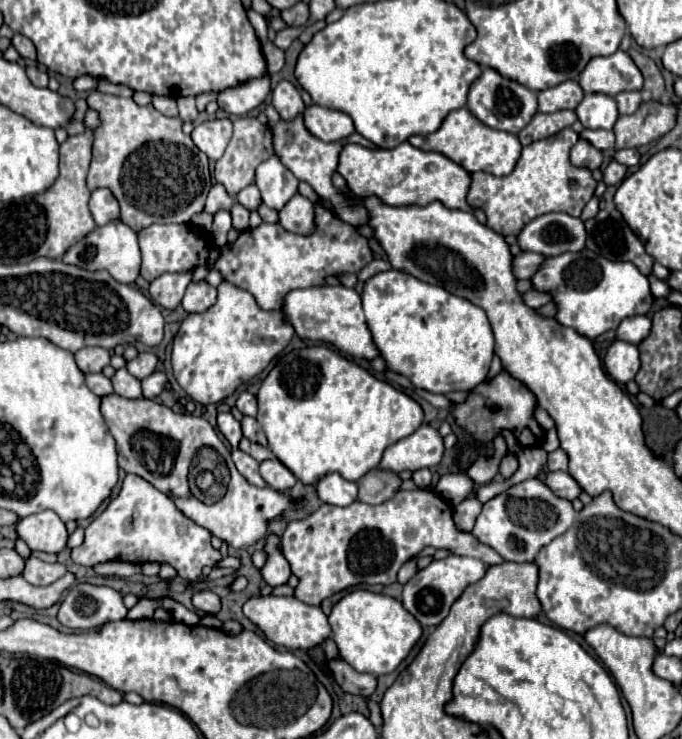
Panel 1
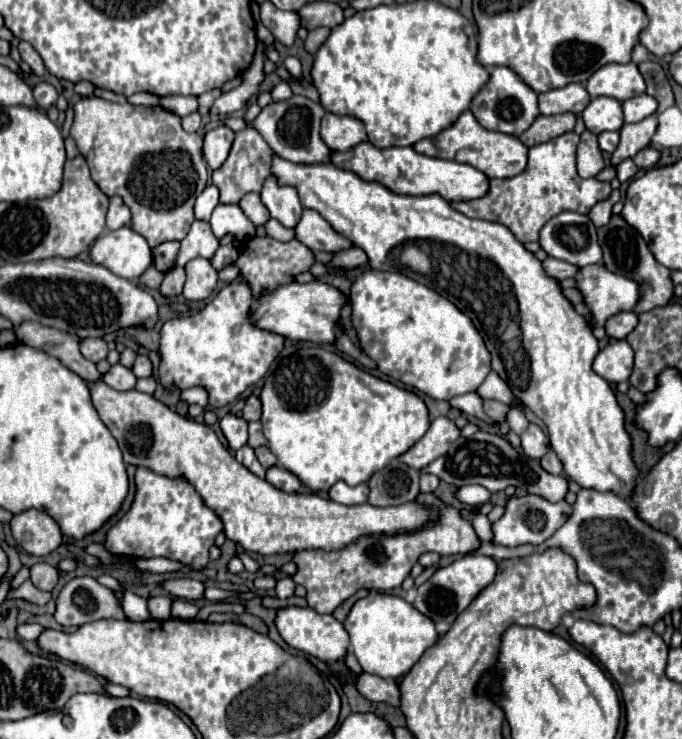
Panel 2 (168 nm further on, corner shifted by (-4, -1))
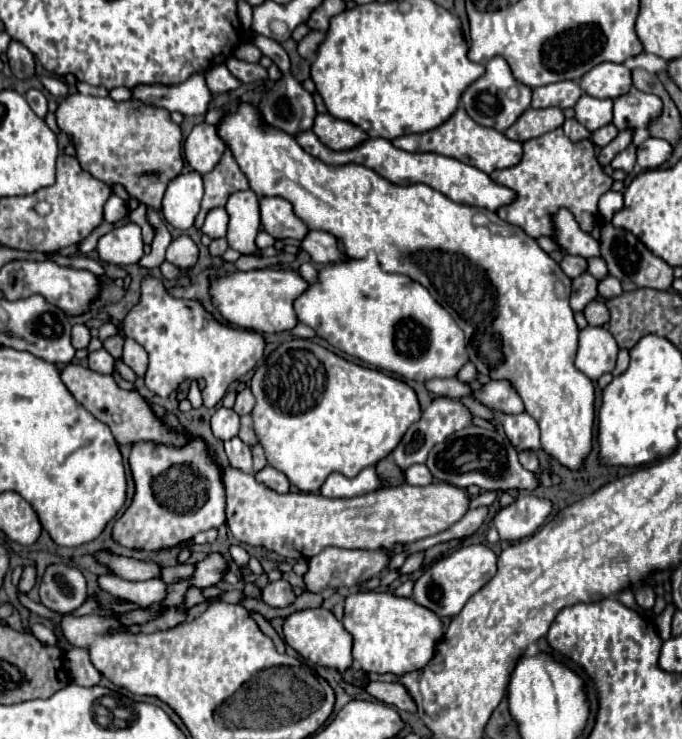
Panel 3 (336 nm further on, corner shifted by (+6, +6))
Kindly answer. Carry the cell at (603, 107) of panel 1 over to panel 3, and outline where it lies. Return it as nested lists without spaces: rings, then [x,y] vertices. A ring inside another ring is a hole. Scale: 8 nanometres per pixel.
[[[581,95],[581,99],[575,105],[575,119],[581,125],[585,125],[589,131],[609,125],[613,119],[613,101],[597,99],[591,95]]]

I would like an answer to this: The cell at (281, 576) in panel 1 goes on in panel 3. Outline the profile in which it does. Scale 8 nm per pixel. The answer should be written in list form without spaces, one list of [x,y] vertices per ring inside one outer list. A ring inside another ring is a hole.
[[[279,579],[279,581],[273,581],[269,583],[263,591],[261,591],[261,597],[267,605],[271,607],[287,607],[289,603],[293,603],[295,599],[295,593],[291,589],[291,585],[285,581],[285,579]]]

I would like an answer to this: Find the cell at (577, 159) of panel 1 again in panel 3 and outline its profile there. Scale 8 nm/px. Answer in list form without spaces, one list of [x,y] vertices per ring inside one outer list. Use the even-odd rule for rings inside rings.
[[[567,119],[567,121],[563,123],[563,131],[565,131],[565,135],[567,135],[573,143],[583,141],[583,139],[589,139],[589,135],[591,135],[577,119]]]

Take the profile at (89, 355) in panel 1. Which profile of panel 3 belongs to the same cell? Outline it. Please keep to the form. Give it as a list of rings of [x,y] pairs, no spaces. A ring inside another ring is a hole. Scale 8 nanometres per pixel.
[[[75,325],[73,333],[71,333],[71,343],[75,349],[85,349],[91,341],[91,333],[85,325]]]

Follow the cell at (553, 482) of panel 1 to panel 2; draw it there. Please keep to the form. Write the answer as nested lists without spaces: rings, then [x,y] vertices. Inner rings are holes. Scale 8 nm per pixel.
[[[483,430],[475,432],[469,438],[461,436],[459,440],[455,440],[455,444],[451,444],[449,452],[445,456],[437,458],[435,462],[431,462],[425,470],[455,488],[461,488],[467,484],[479,484],[479,486],[485,486],[489,492],[501,492],[507,486],[515,486],[515,488],[525,490],[527,494],[537,494],[549,502],[559,502],[567,494],[565,476],[561,476],[561,474],[555,476],[555,474],[545,472],[541,468],[539,460],[517,454],[515,448],[503,436],[489,434]]]

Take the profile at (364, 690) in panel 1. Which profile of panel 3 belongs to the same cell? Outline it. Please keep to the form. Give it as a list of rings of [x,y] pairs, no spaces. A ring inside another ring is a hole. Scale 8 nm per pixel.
[[[369,681],[365,691],[369,695],[373,695],[377,701],[383,701],[391,707],[415,713],[415,703],[409,697],[409,693],[405,691],[405,687],[401,683],[381,683],[381,681]]]

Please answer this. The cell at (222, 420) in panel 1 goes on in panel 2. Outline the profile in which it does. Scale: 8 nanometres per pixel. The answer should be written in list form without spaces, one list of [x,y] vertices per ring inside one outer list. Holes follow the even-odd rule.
[[[227,414],[225,418],[221,418],[221,430],[231,450],[239,450],[241,446],[247,444],[247,422],[243,418]]]

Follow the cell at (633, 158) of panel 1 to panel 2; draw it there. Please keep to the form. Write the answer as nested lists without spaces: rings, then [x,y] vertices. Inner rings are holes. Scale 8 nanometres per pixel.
[[[647,146],[647,148],[643,148],[633,160],[637,162],[637,166],[639,168],[643,168],[643,170],[649,170],[649,168],[653,168],[657,162],[659,162],[659,152],[655,150],[655,148],[651,148],[651,146]]]

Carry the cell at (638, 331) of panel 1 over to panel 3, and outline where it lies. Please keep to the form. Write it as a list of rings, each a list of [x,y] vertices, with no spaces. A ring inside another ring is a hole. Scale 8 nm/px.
[[[591,301],[583,309],[583,315],[585,315],[585,319],[591,327],[603,327],[609,321],[609,309],[603,303],[597,303],[597,301]]]

